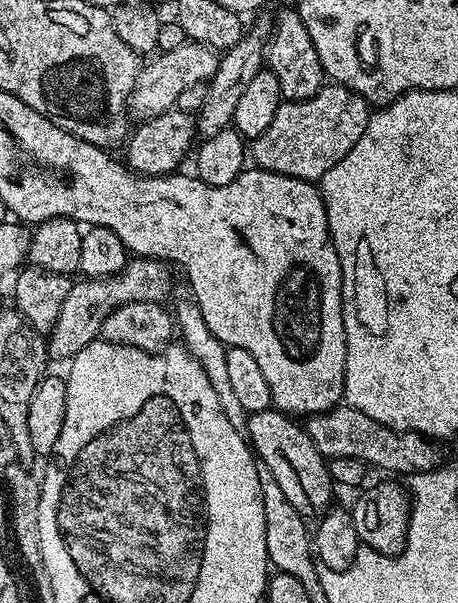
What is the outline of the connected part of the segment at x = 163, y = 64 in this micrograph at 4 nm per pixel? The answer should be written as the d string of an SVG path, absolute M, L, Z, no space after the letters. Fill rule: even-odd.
M190 41L177 45L177 49L159 51L155 57L156 59L148 67L146 64L140 70L129 100L130 114L132 116L134 116L133 114L140 115L138 118L143 121L172 110L177 97L181 97L181 93L185 93L185 89L210 81L213 73L217 73L219 64L219 55L212 48L206 47L204 43Z

